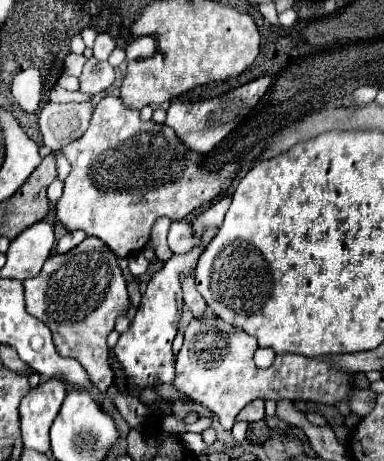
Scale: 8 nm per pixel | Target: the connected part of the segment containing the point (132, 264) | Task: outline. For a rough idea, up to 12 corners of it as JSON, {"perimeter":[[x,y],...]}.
{"perimeter":[[142,253],[130,256],[128,268],[135,277],[146,273]]}

